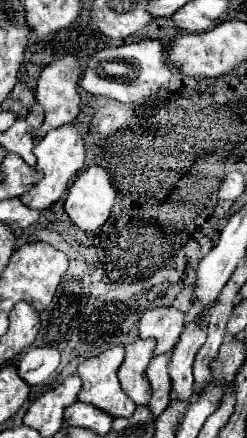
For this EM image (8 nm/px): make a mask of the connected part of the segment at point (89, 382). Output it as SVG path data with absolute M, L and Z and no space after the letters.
M115 346L105 350L103 354L85 360L77 374L83 380L77 400L91 404L113 418L129 418L135 412L135 404L121 390L117 370L123 362L125 350L123 346Z

